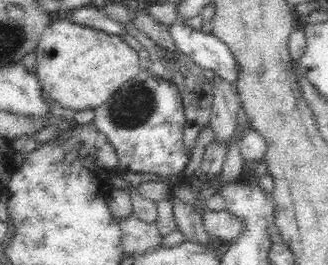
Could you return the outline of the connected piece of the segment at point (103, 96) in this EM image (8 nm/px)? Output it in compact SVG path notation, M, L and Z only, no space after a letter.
M51 18L35 52L40 87L63 108L74 111L104 105L142 68L138 52L118 35L106 34L69 19Z

